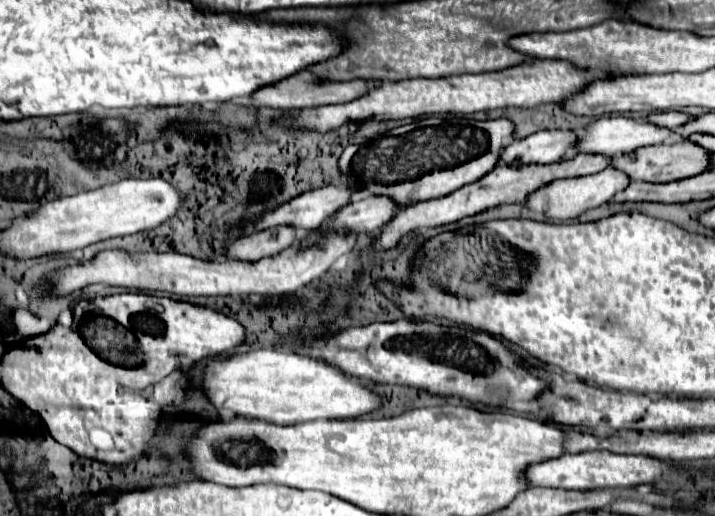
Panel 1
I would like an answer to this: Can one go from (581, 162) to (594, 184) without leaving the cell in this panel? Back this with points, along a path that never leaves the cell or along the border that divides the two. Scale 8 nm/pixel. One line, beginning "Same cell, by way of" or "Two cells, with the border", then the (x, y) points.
Two cells, with the border (525, 206), (529, 194), (535, 193), (538, 189), (542, 189), (542, 187), (546, 187), (549, 182), (556, 179), (593, 175), (610, 166)

